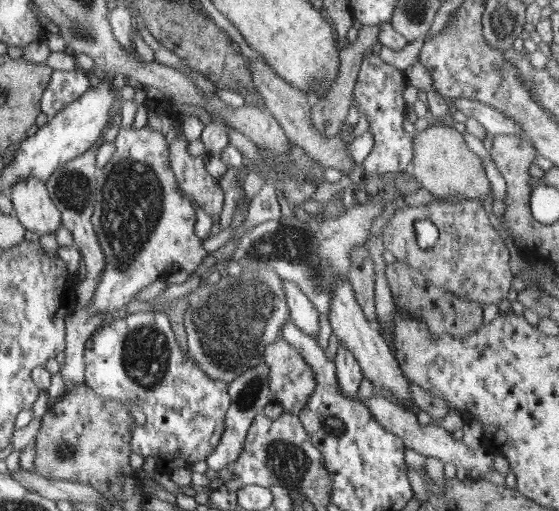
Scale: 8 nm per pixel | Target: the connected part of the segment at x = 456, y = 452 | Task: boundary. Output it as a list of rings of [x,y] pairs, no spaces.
[[[374,393],[370,398],[366,398],[362,402],[370,408],[371,415],[375,417],[375,420],[378,420],[378,423],[385,430],[392,432],[395,436],[399,436],[404,442],[404,446],[407,446],[409,450],[415,450],[415,452],[422,454],[424,457],[434,456],[444,463],[451,463],[456,467],[465,467],[471,475],[478,479],[482,479],[485,473],[495,469],[492,462],[493,456],[489,455],[485,449],[472,450],[464,444],[462,439],[456,440],[452,438],[451,432],[439,427],[439,425],[421,425],[417,421],[416,414],[397,404],[393,404],[391,400]]]

